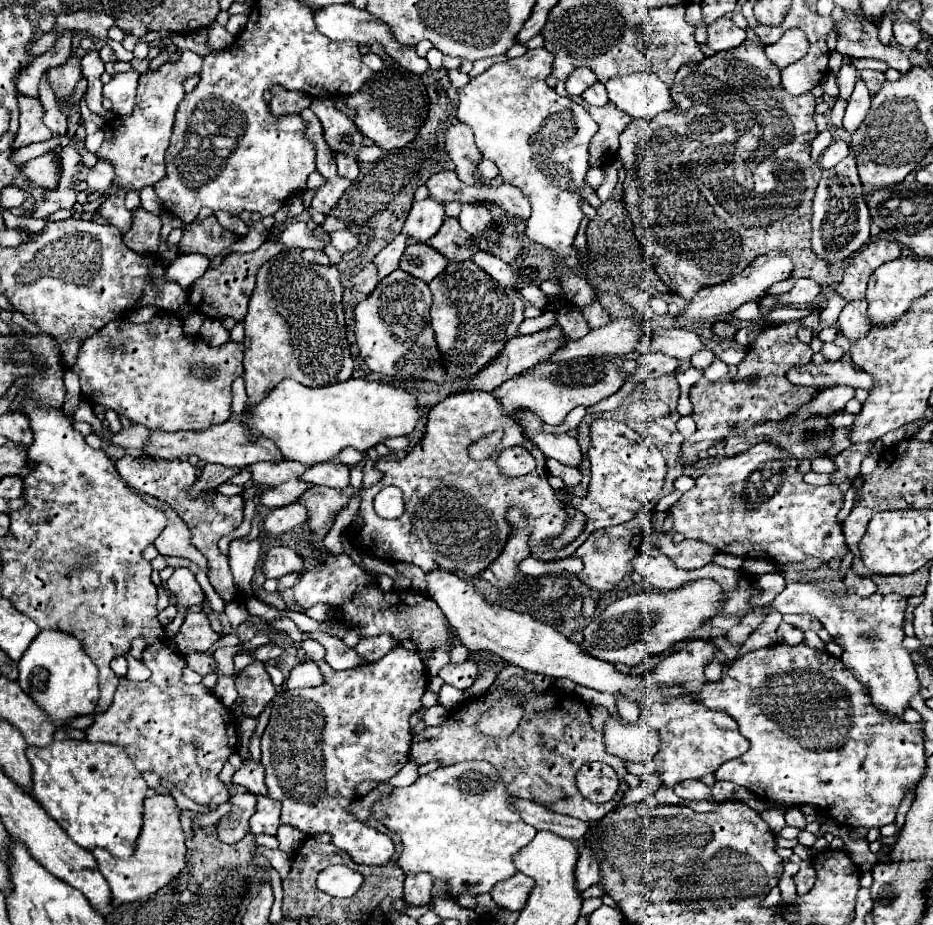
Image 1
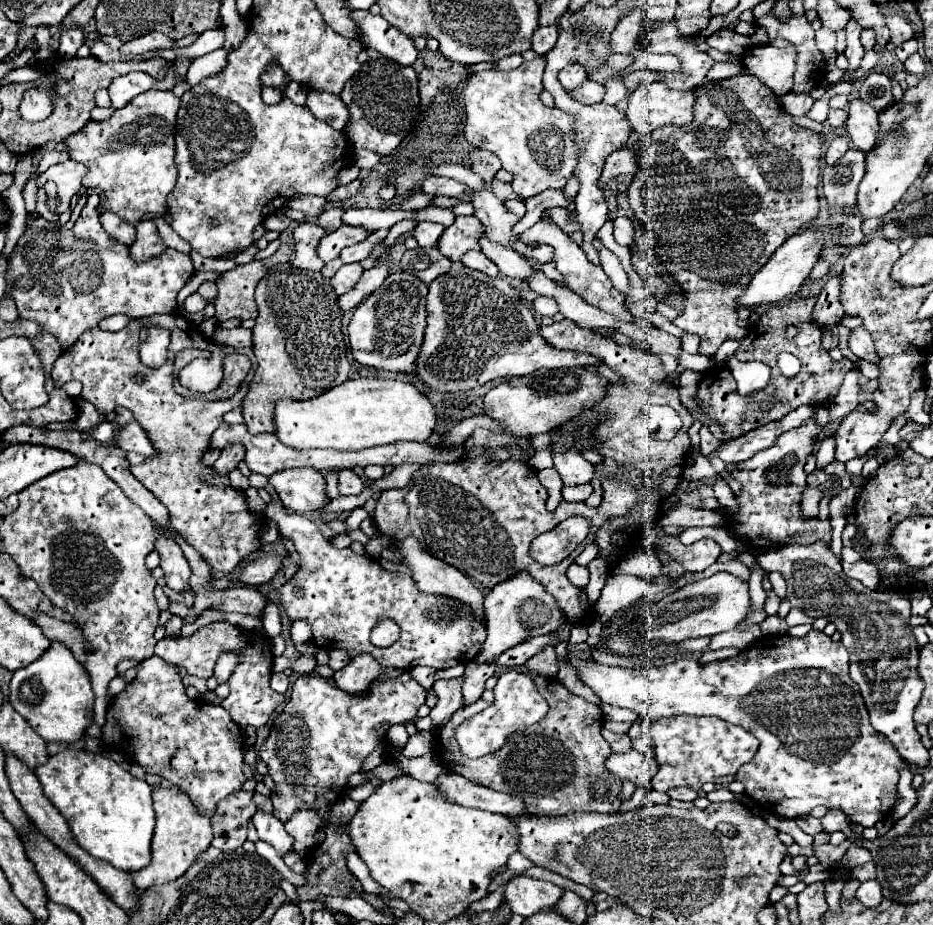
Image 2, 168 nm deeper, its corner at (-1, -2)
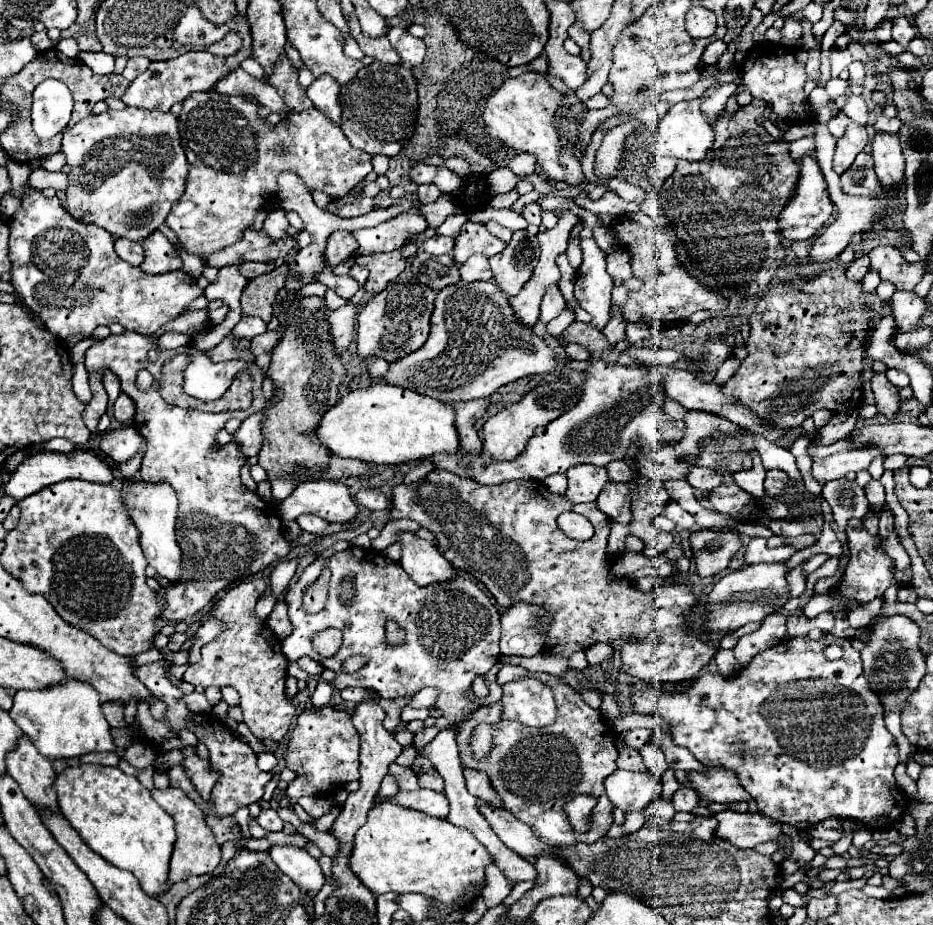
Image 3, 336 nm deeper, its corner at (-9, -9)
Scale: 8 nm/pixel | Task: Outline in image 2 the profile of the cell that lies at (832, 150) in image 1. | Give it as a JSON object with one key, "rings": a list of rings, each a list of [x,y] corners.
{"rings":[[[837,137],[829,143],[829,149],[825,153],[825,161],[827,163],[835,163],[837,159],[841,159],[841,155],[845,155],[845,151],[849,149],[849,139],[847,137]]]}

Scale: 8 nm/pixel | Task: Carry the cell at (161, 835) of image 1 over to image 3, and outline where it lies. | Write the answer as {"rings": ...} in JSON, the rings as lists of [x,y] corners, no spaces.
{"rings":[[[165,788],[165,790],[151,790],[151,796],[155,798],[155,802],[173,816],[175,820],[175,830],[177,830],[177,842],[173,848],[173,856],[171,856],[171,870],[169,870],[169,882],[181,882],[189,876],[201,876],[207,872],[213,872],[221,860],[221,848],[217,848],[215,836],[211,834],[209,826],[205,824],[205,816],[201,812],[201,808],[187,798],[187,794],[179,788]]]}

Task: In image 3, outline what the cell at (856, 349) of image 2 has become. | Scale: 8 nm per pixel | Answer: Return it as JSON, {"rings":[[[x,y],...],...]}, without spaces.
{"rings":[[[873,374],[871,384],[873,384],[877,410],[881,414],[885,414],[889,420],[893,420],[901,408],[901,398],[899,398],[897,386],[893,386],[885,374]]]}

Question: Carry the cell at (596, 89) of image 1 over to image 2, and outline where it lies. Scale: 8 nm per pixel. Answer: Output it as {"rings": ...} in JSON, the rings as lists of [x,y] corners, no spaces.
{"rings":[[[585,81],[581,87],[577,87],[577,91],[571,93],[573,99],[577,99],[579,103],[583,105],[595,105],[595,103],[601,103],[603,101],[603,95],[605,95],[605,87],[595,83],[595,81]]]}

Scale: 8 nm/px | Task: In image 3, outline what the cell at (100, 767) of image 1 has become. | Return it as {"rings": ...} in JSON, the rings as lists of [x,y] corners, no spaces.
{"rings":[[[79,764],[57,776],[55,790],[61,814],[95,854],[121,870],[129,870],[145,894],[157,898],[167,892],[169,858],[177,838],[175,822],[135,776],[127,776],[111,766]]]}

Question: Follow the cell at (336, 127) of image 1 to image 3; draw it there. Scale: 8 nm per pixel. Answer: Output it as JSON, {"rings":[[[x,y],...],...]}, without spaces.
{"rings":[[[327,74],[317,78],[307,88],[307,96],[315,104],[315,108],[319,108],[325,116],[329,116],[335,122],[341,120],[341,104],[339,104],[339,84],[337,84],[337,80],[329,78]]]}

